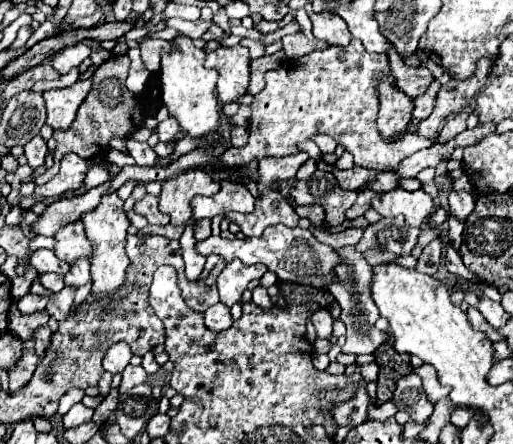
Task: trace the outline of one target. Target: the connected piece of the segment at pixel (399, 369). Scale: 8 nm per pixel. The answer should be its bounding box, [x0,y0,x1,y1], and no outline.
[374,339,412,405]

